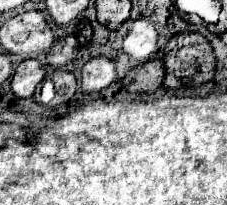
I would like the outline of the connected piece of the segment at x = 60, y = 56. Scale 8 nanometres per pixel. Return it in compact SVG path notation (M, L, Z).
M60 39L54 49L46 55L46 63L54 69L64 67L68 61L72 61L76 57L76 49L78 49L78 41L76 39Z

